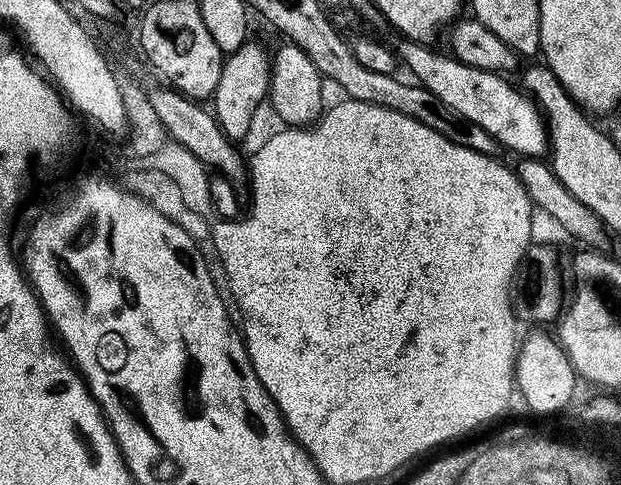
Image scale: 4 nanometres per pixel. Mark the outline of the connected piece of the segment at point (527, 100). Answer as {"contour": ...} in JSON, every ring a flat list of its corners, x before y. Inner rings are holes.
{"contour":[[400,38,399,43,395,45,396,56,409,67,415,75,414,80,433,92,439,100,448,108,453,110,459,116,469,122,479,124,480,127,492,138,496,139,499,145,504,149,509,149,517,153,519,157,538,157,540,158,549,147,549,138,547,135,546,121,544,121,541,112,536,107,534,101,520,88,510,85,502,74,481,71,480,68,469,67,468,64,461,64,459,60,450,54,437,53,431,51,426,44,422,42]]}

